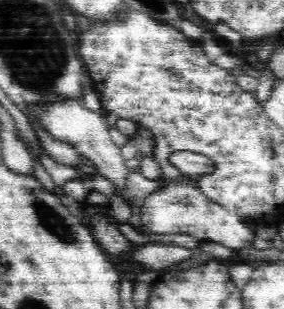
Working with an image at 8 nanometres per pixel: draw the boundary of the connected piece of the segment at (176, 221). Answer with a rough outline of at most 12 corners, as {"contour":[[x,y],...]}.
{"contour":[[173,152],[176,176],[140,204],[143,230],[189,234],[233,250],[253,246],[236,214],[196,180],[212,158]]}

